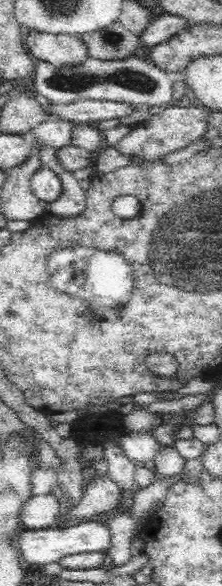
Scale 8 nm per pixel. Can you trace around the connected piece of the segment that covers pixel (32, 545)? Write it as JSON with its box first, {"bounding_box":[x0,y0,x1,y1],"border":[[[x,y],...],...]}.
{"bounding_box":[18,520,113,565],"border":[[[95,520],[82,521],[77,525],[67,528],[43,528],[39,530],[23,530],[18,537],[19,555],[24,563],[31,565],[43,565],[55,563],[65,555],[76,553],[103,553],[109,551],[113,545],[113,537],[107,524],[95,522]]]}

